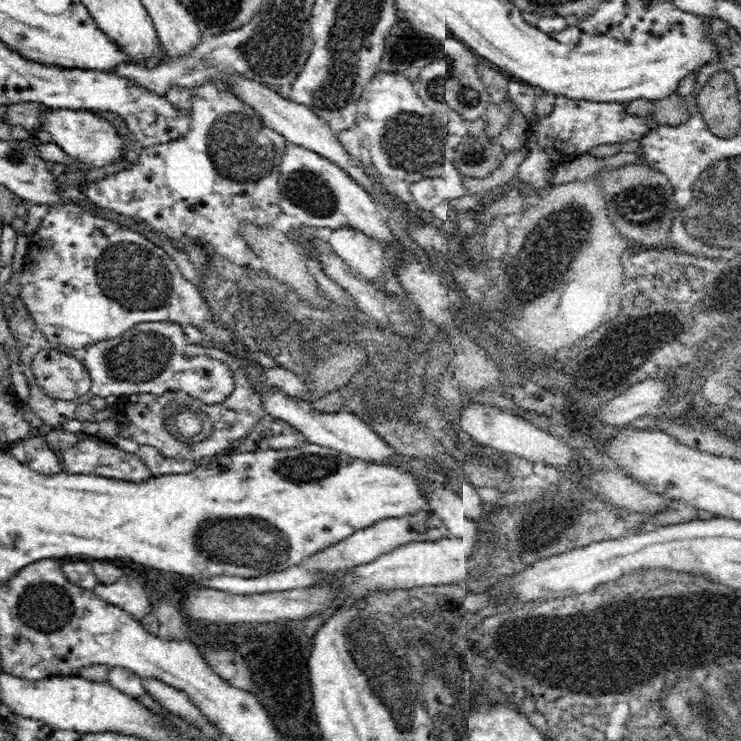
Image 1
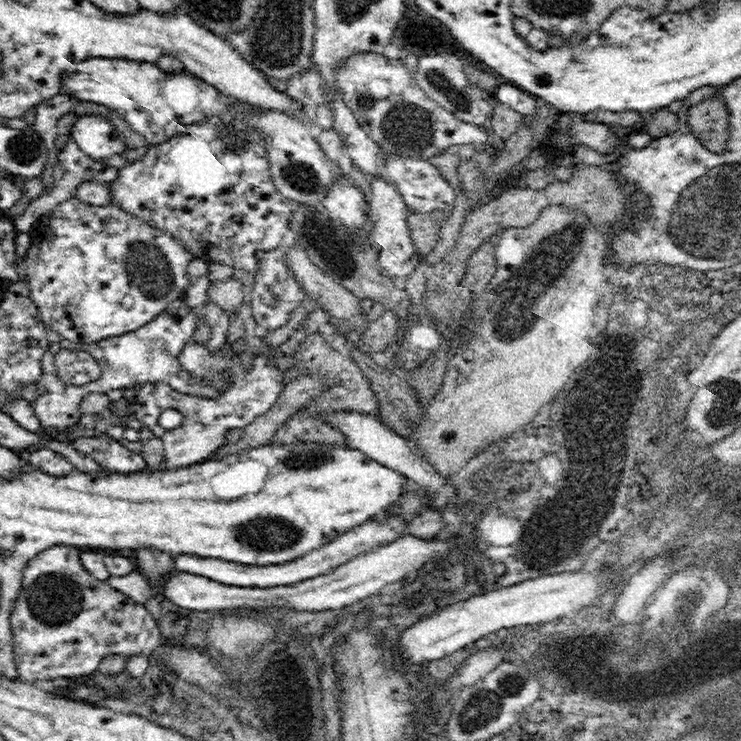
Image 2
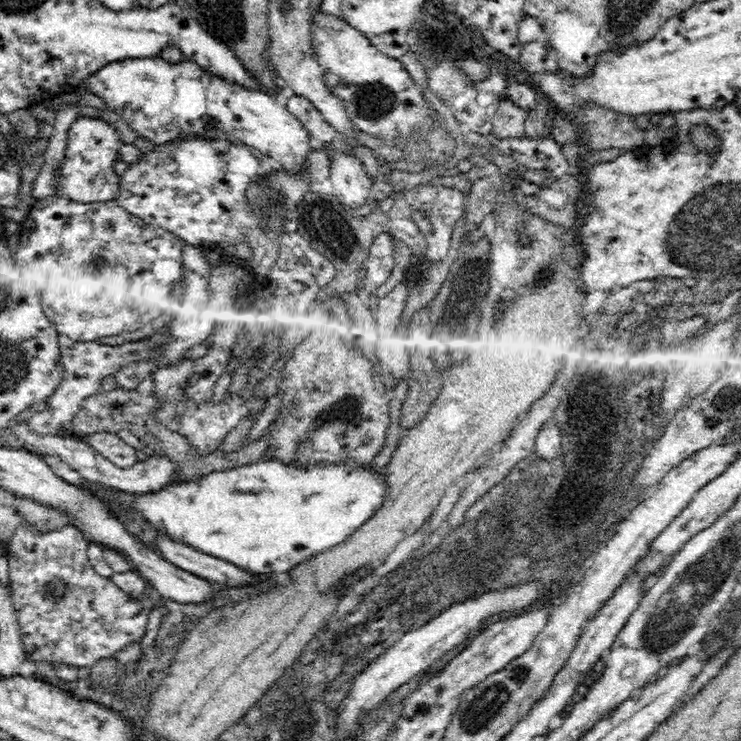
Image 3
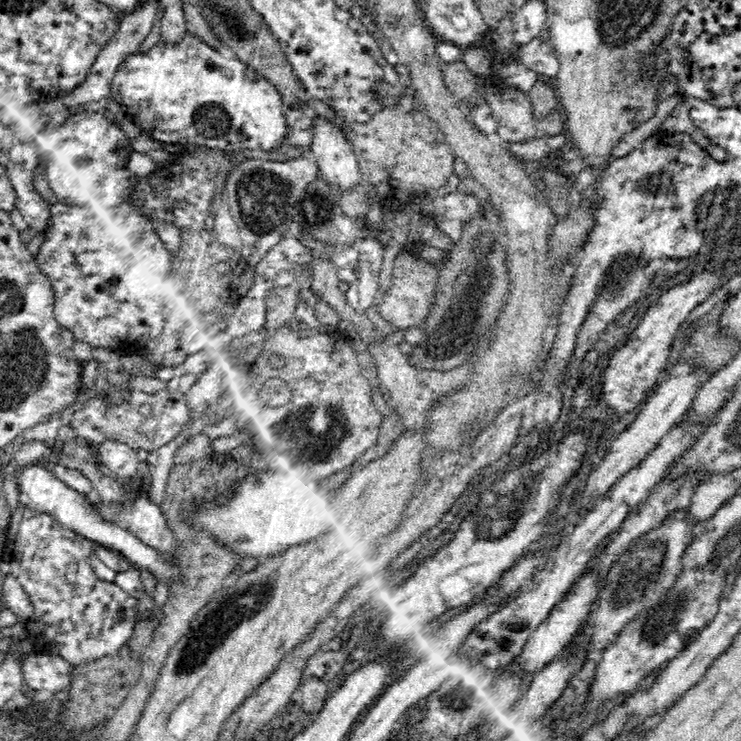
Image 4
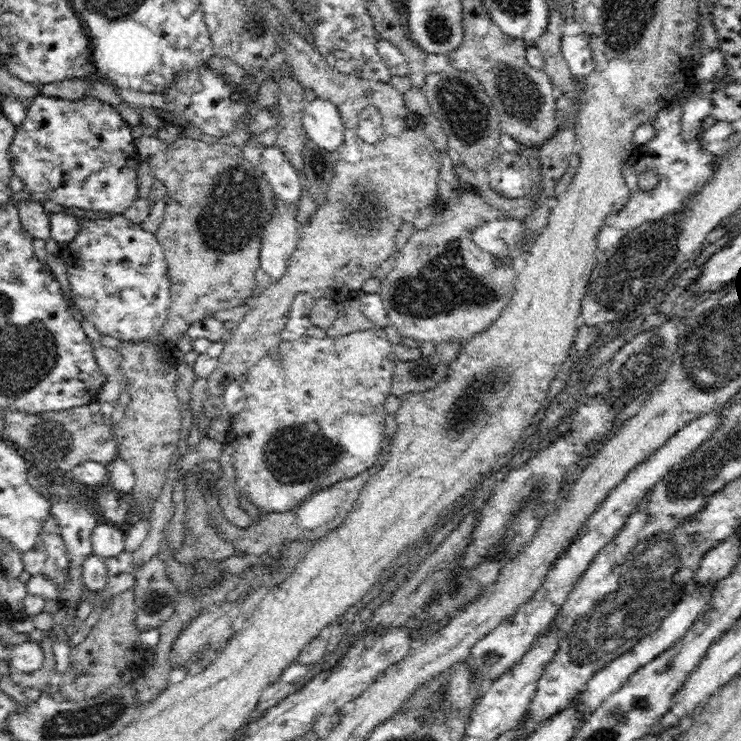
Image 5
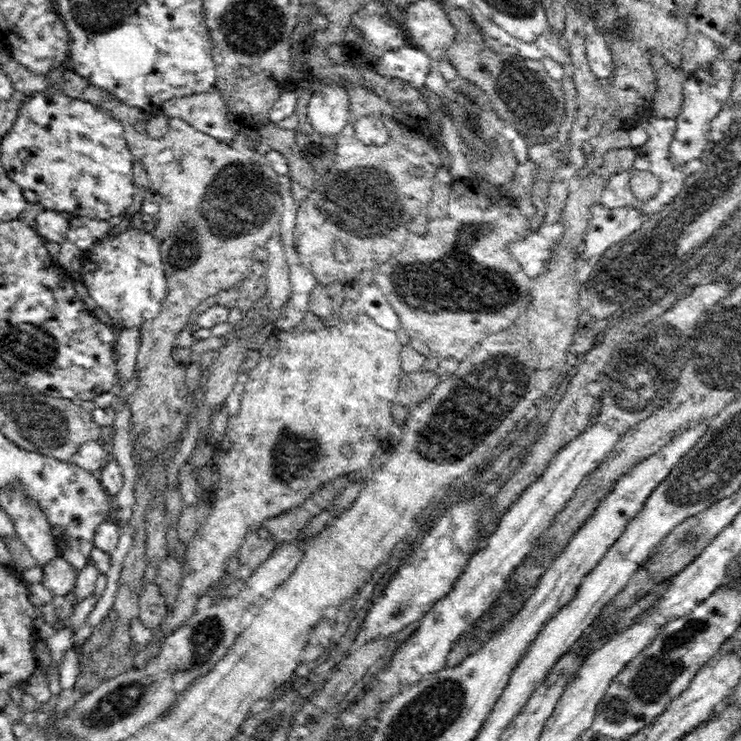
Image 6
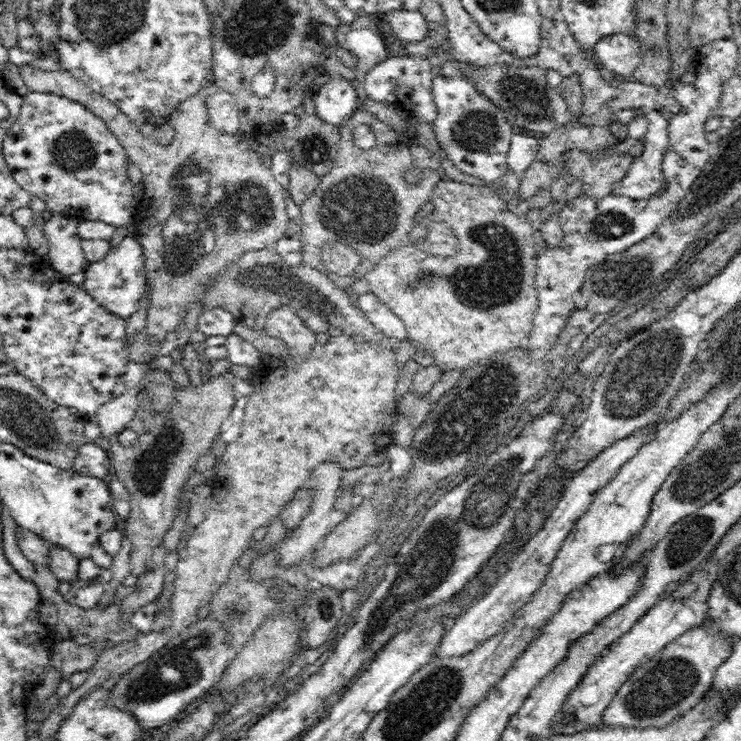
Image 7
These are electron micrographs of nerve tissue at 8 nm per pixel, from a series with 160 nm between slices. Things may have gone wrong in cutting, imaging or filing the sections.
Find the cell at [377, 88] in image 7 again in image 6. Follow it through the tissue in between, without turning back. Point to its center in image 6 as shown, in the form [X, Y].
[409, 63]

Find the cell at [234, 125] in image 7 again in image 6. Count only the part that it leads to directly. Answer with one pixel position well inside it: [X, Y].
[206, 112]

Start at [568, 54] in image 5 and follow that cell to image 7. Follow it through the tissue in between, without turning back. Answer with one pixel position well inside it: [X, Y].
[621, 54]

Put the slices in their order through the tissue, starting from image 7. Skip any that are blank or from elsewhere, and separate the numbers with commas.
7, 6, 5, 4, 3, 2, 1

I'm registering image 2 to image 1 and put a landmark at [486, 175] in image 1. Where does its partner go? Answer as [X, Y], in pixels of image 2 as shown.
[480, 182]

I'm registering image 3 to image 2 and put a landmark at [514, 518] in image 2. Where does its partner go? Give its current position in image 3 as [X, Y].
[515, 511]

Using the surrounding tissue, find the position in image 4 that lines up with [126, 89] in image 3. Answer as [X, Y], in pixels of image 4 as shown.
[125, 86]

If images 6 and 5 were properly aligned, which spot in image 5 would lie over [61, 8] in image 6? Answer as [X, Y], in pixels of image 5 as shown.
[70, 9]

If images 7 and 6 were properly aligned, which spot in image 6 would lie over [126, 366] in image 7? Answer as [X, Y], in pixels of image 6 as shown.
[131, 360]

